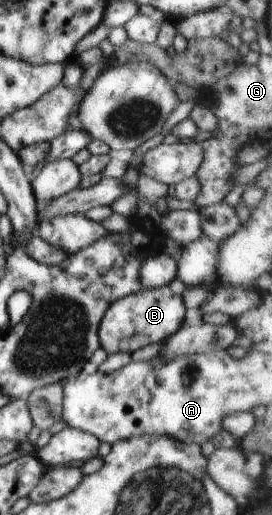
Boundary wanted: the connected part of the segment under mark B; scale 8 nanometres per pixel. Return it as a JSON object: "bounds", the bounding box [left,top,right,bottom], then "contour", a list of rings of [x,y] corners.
{"bounds":[98,285,186,354],"contour":[[[169,285],[156,289],[143,289],[138,293],[120,298],[111,303],[100,322],[98,335],[102,348],[108,354],[127,352],[157,344],[175,334],[184,324],[186,304],[181,295],[173,293]]]}

